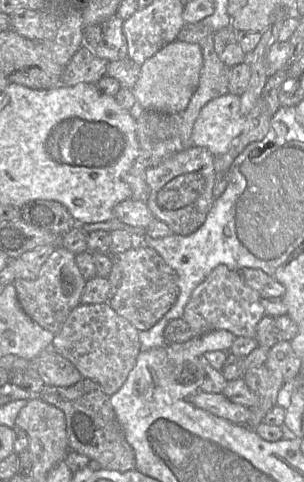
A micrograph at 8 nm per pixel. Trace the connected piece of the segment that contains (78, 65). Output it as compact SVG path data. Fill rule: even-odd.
M82 45L64 68L59 85L95 84L101 77L107 75L107 65L108 61L97 57Z

